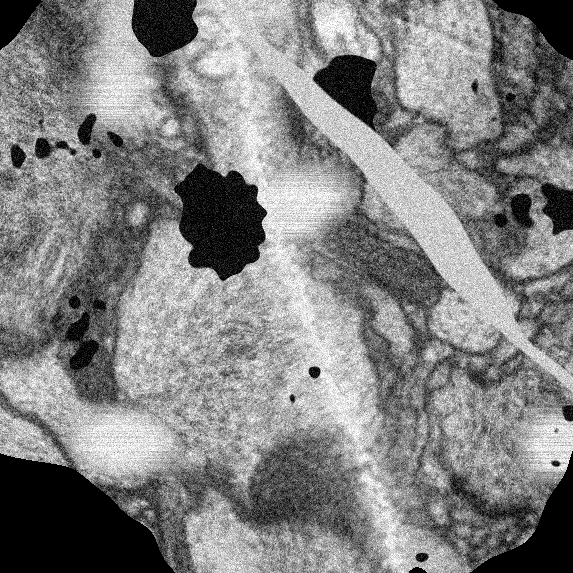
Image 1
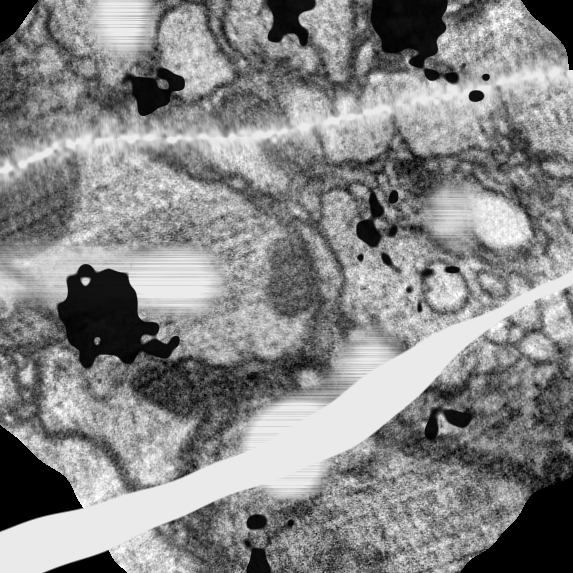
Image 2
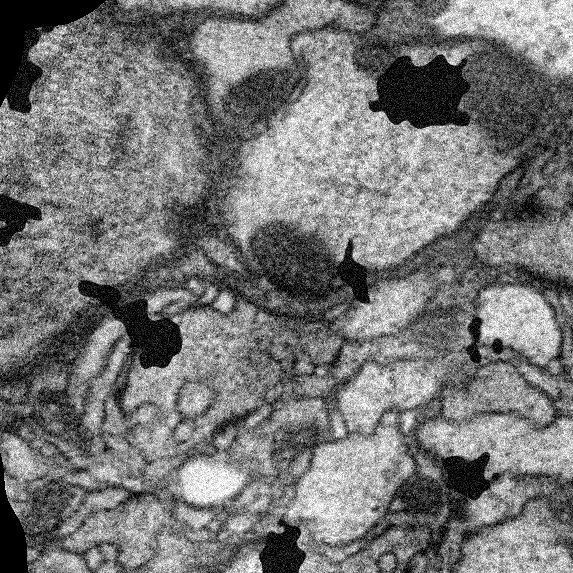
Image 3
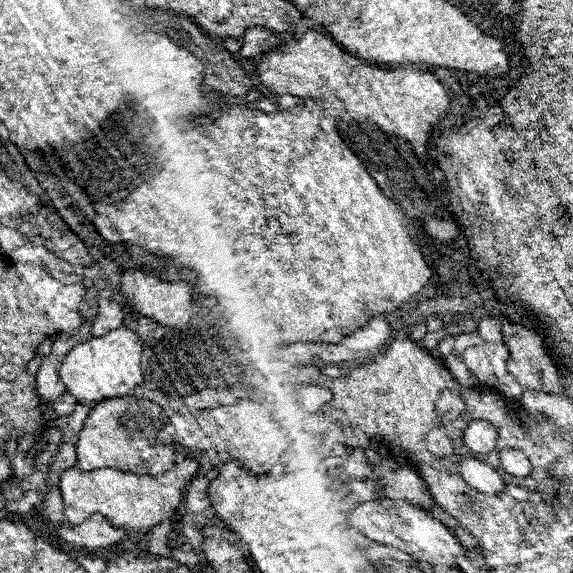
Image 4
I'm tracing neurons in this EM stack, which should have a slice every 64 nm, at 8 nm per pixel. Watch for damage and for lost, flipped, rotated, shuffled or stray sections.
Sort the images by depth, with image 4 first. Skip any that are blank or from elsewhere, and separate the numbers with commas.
4, 1, 2, 3

